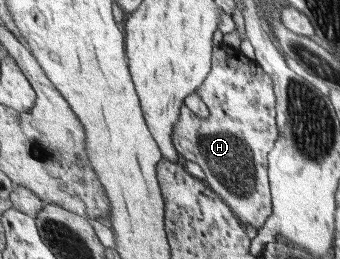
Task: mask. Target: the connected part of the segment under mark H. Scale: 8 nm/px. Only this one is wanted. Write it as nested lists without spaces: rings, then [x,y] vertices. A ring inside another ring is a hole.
[[[217,40],[212,71],[196,93],[210,110],[207,119],[183,106],[173,134],[173,143],[182,157],[196,162],[206,175],[205,182],[234,210],[243,224],[263,228],[273,214],[269,184],[269,152],[279,128],[275,110],[273,80],[256,61]]]

